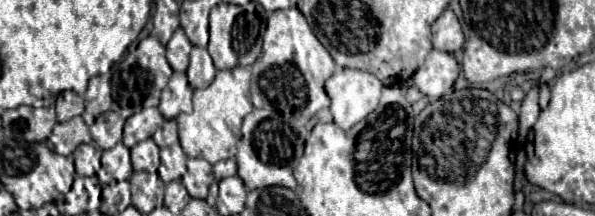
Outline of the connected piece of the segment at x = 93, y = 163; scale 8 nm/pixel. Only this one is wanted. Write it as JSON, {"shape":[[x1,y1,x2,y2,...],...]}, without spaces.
{"shape":[[91,144,80,145,73,153,78,176,92,176,101,168,101,151]]}

